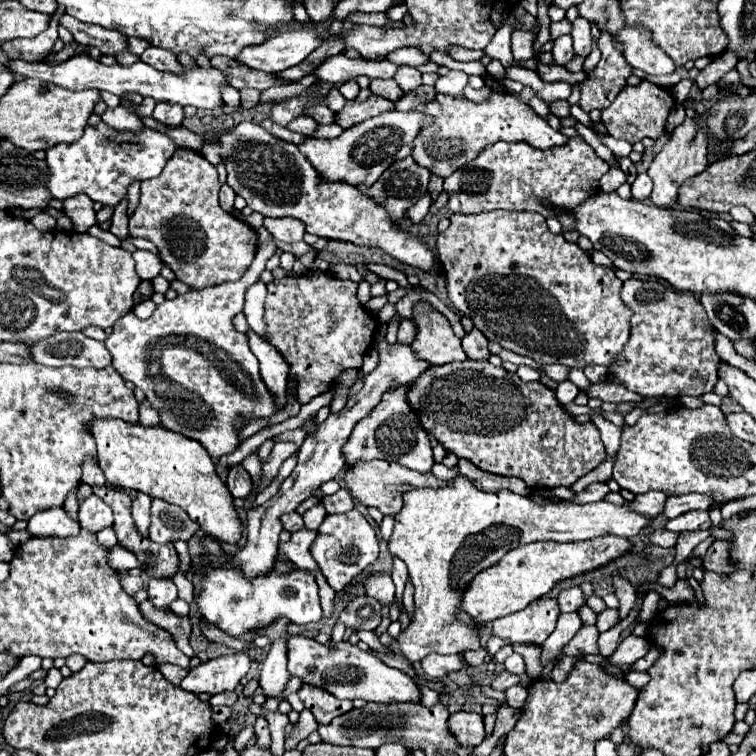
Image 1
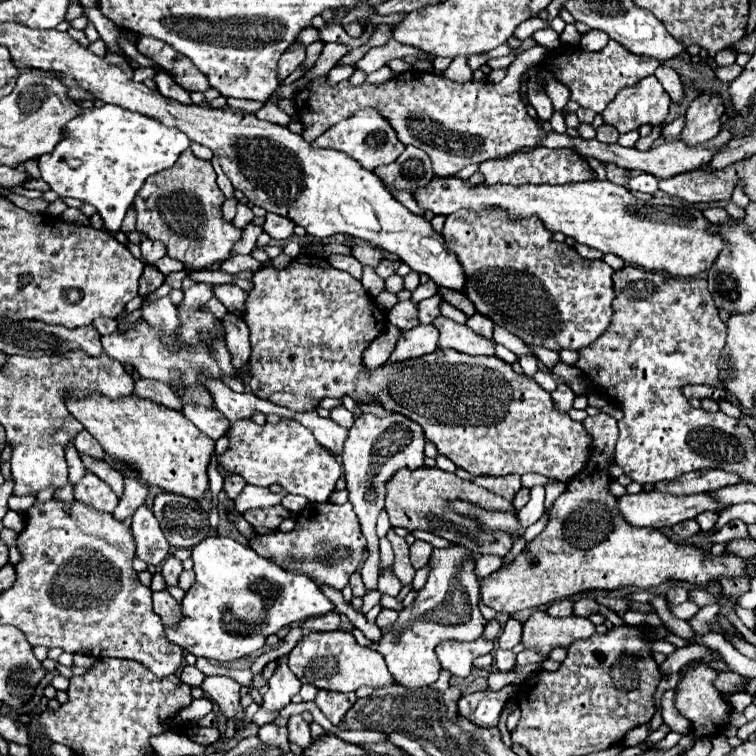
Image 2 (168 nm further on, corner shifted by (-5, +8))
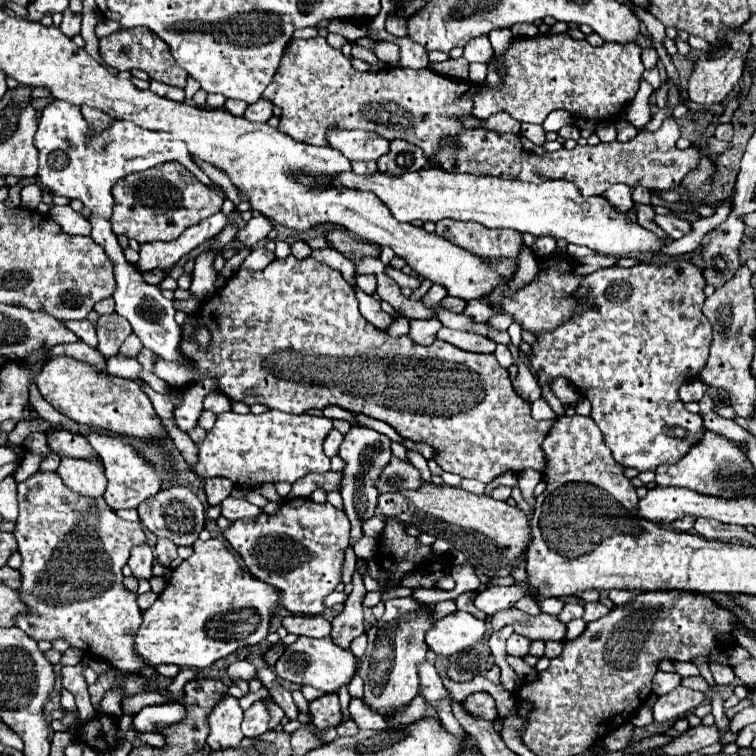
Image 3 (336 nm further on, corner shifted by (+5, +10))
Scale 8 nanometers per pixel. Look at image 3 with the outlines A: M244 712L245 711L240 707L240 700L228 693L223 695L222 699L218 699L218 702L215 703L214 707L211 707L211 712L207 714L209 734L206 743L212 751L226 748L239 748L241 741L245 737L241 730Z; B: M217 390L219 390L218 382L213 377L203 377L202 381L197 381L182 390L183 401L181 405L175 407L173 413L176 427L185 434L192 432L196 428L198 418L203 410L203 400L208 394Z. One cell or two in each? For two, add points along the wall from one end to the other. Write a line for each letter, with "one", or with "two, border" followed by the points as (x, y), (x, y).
A: one
B: one

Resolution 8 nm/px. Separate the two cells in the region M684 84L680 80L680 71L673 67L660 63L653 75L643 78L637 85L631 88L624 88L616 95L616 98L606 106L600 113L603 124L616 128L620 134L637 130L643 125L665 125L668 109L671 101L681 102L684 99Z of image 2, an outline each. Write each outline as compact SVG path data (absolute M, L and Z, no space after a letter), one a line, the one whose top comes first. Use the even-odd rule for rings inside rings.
M660 63L658 69L654 71L654 76L665 88L666 92L674 103L681 102L684 99L684 84L680 80L680 71L676 71L673 67Z
M650 75L637 85L624 88L600 113L603 124L616 128L620 134L643 125L665 125L671 98L658 78Z

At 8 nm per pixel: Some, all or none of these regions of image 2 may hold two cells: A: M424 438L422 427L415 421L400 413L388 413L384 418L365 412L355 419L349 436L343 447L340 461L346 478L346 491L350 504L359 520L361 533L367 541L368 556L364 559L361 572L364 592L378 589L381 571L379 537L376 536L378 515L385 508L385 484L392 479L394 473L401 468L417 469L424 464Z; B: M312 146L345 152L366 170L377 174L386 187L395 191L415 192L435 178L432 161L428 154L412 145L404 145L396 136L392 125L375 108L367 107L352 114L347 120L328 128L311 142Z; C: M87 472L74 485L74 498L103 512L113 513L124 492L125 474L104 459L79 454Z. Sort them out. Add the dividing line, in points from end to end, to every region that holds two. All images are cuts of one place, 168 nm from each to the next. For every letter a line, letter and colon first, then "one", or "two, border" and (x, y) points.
A: one
B: two, border (406, 146), (392, 161), (379, 165), (372, 170)
C: two, border (87, 472), (95, 473), (118, 496)

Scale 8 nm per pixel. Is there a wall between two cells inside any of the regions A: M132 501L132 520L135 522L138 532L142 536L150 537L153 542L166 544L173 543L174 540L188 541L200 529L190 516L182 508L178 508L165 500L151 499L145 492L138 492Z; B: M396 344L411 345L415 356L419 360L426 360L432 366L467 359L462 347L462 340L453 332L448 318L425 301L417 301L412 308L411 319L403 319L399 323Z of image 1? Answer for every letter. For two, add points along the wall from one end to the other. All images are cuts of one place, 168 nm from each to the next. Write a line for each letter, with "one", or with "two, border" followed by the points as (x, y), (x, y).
A: two, border (152, 499), (149, 506), (148, 535)
B: two, border (409, 319), (415, 327), (414, 337), (409, 344)

